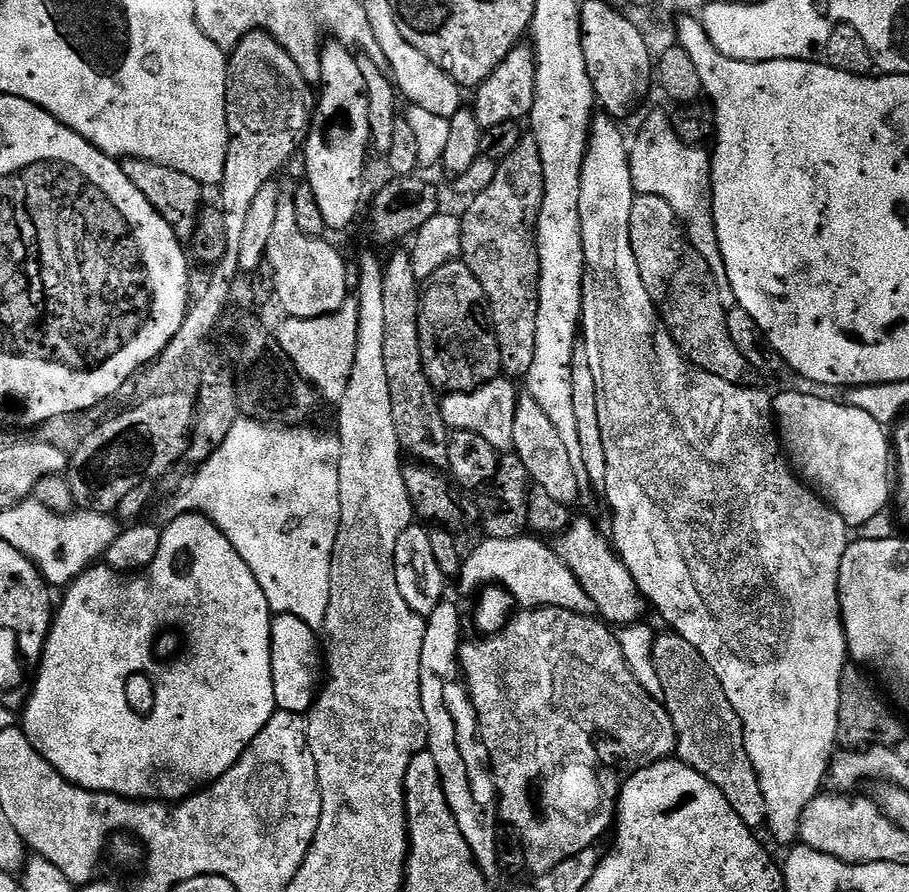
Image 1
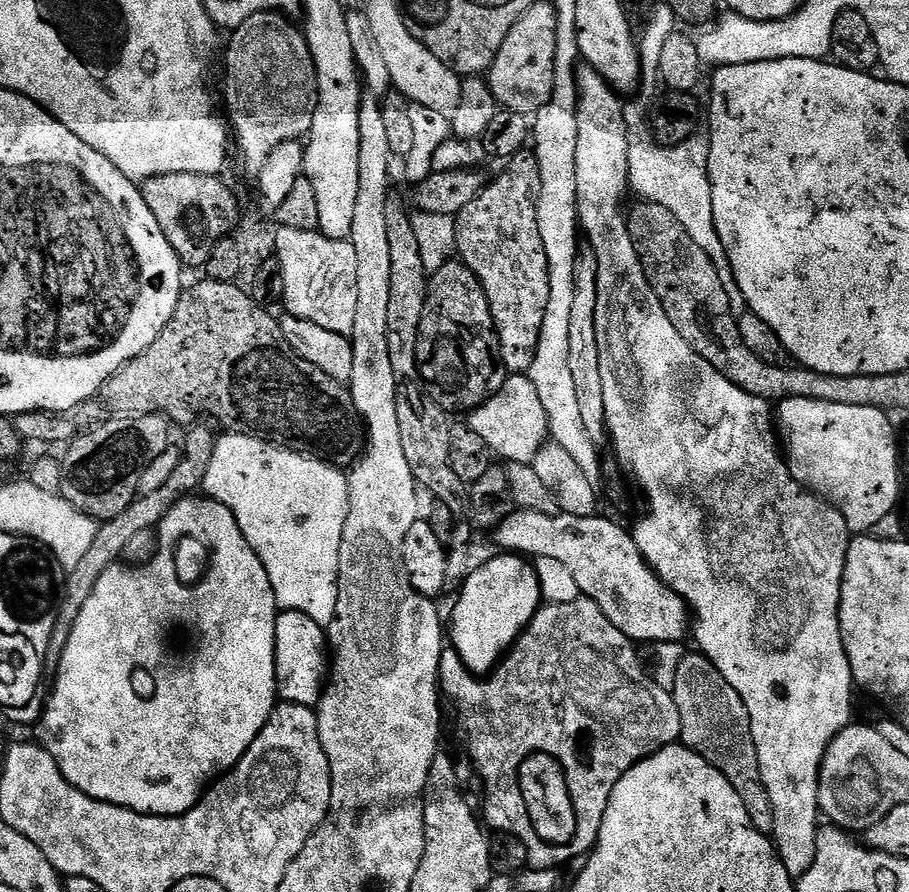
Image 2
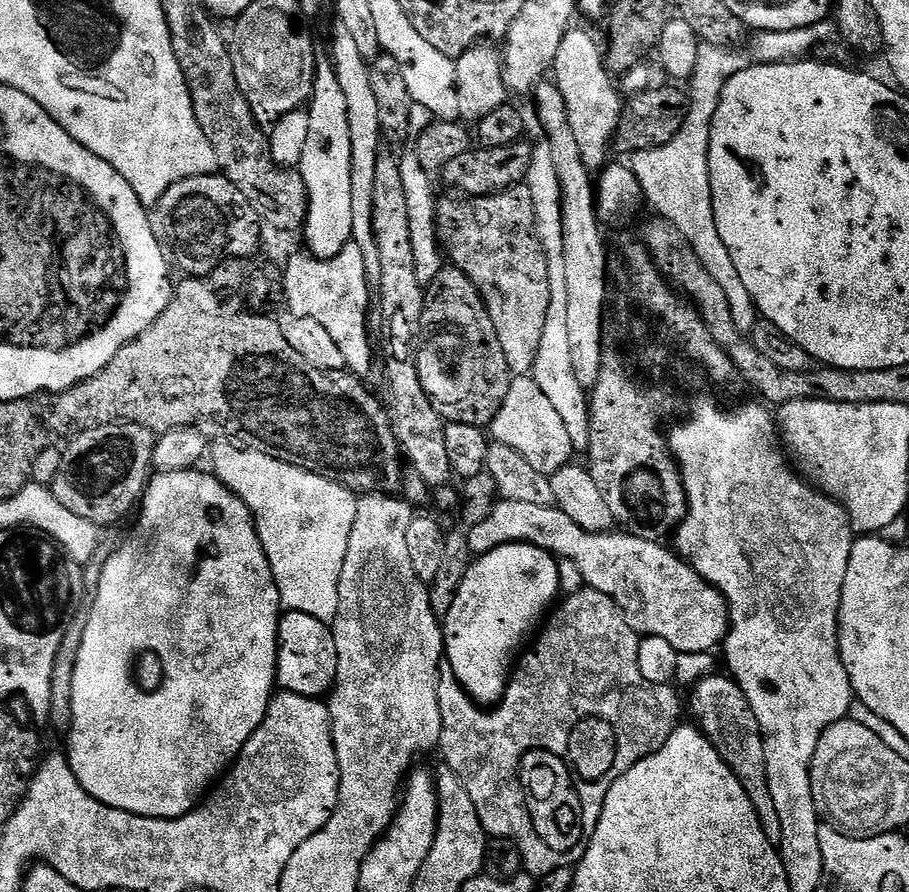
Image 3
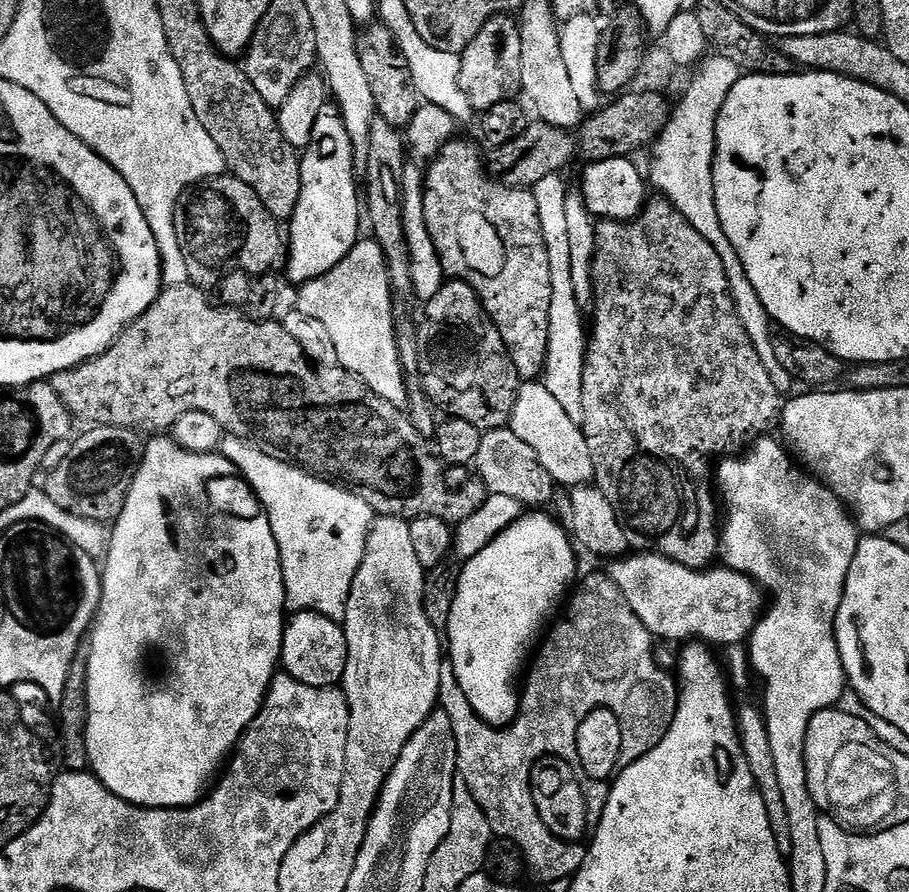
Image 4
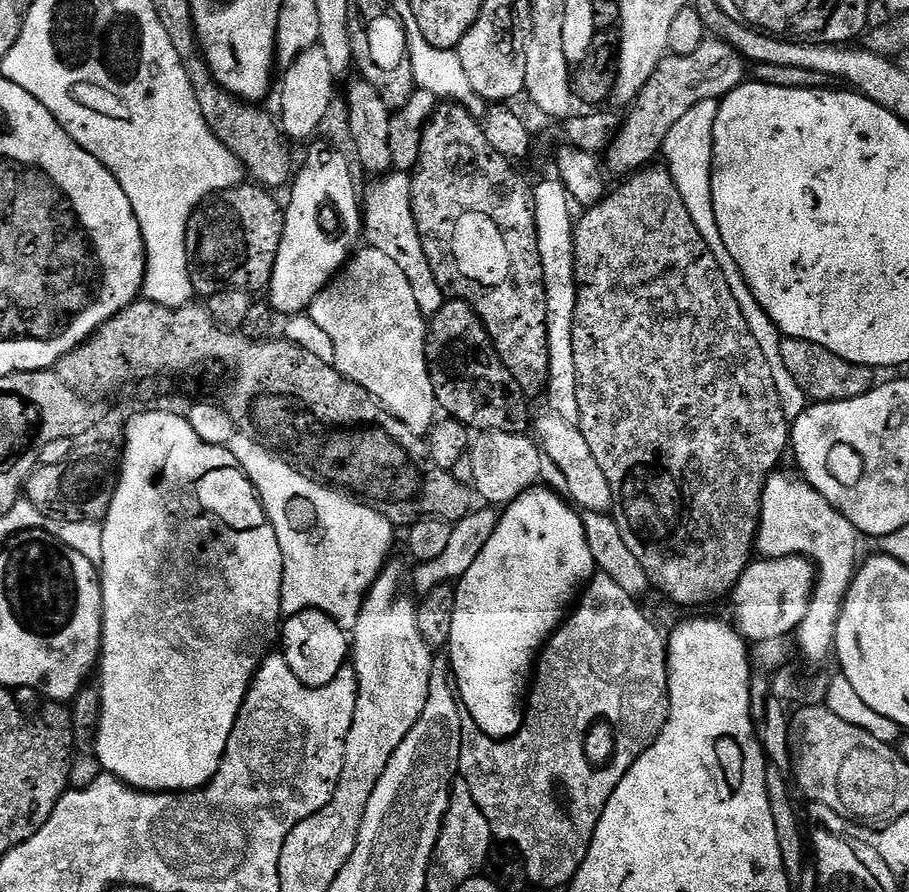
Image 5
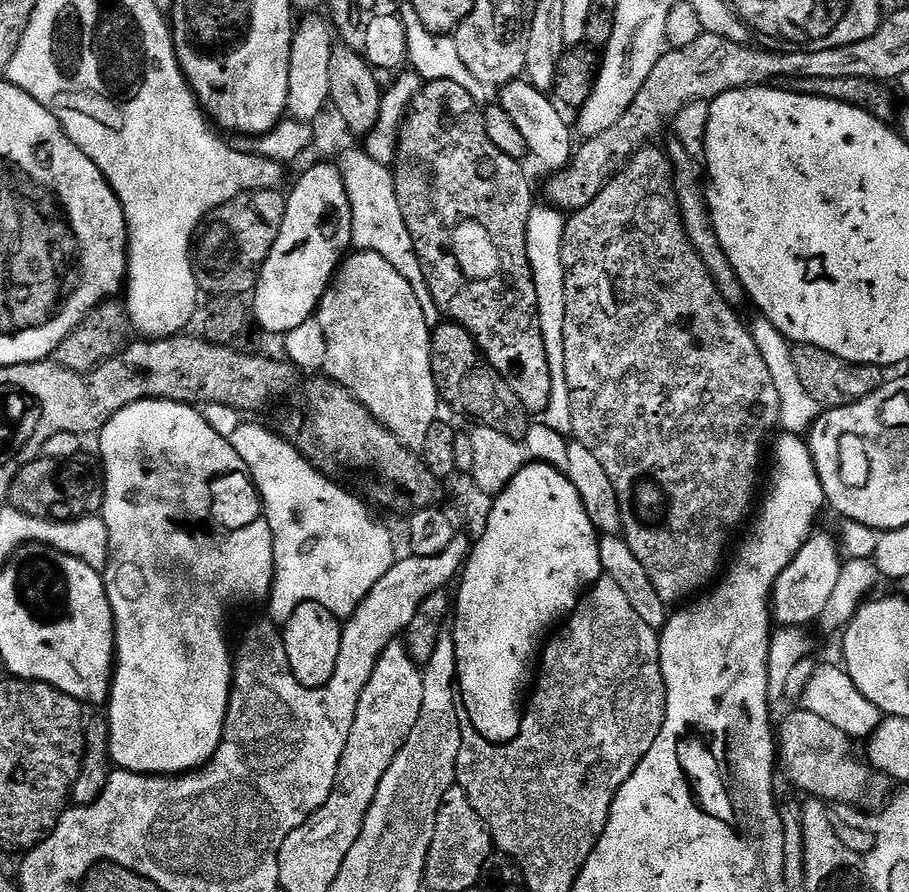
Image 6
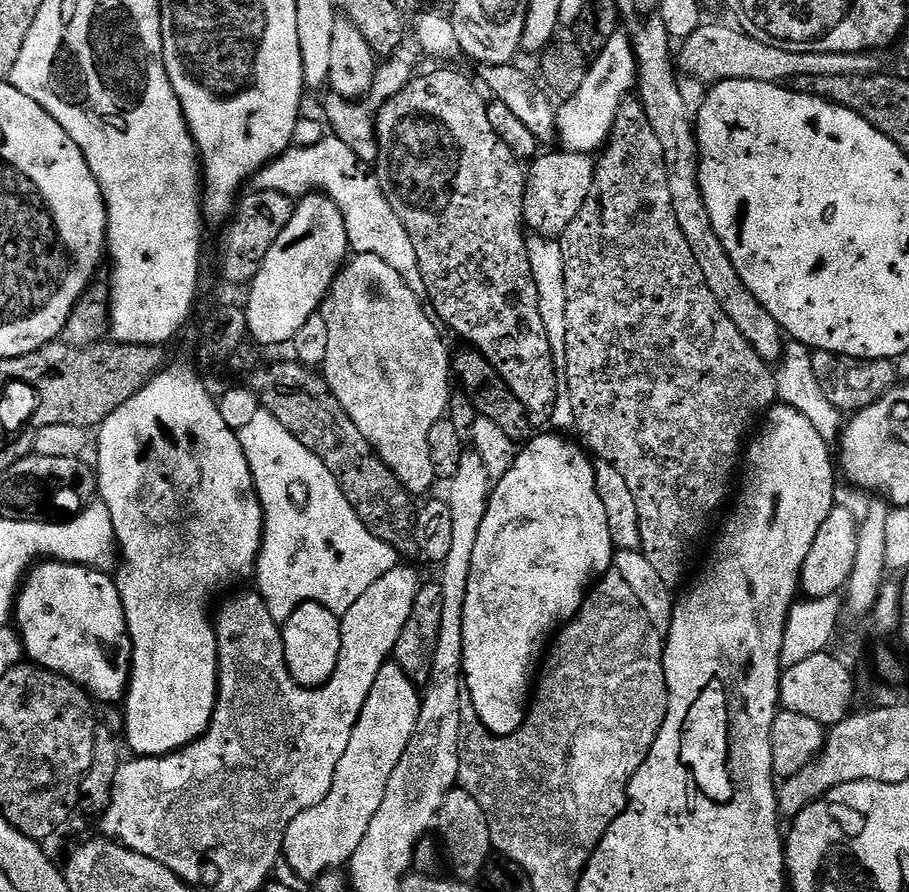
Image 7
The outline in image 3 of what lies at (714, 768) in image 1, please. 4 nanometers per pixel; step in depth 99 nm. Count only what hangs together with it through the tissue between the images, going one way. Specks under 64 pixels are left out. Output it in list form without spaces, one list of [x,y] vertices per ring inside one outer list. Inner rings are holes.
[[[720,675],[705,676],[691,689],[692,712],[697,720],[695,723],[718,750],[726,766],[734,770],[750,802],[754,802],[754,810],[762,822],[762,830],[766,830],[766,838],[770,838],[770,842],[778,846],[782,842],[782,822],[778,822],[778,809],[774,806],[774,798],[770,798],[770,782],[766,778],[766,750],[758,718],[754,718],[754,710],[746,694],[731,675]]]

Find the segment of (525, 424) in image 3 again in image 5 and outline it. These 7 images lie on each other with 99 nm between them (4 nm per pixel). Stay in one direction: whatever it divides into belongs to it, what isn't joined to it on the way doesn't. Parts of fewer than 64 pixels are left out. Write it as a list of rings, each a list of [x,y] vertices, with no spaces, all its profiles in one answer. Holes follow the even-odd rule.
[[[551,410],[545,411],[545,413],[545,416],[540,416],[537,420],[535,417],[534,436],[543,455],[547,459],[549,456],[553,466],[560,471],[560,476],[564,479],[565,486],[568,487],[567,495],[570,497],[571,503],[579,506],[584,512],[607,513],[611,504],[613,507],[614,497],[611,494],[610,482],[606,480],[606,475],[602,474],[602,469],[598,466],[589,443],[583,438],[583,434],[576,424],[566,422]]]

